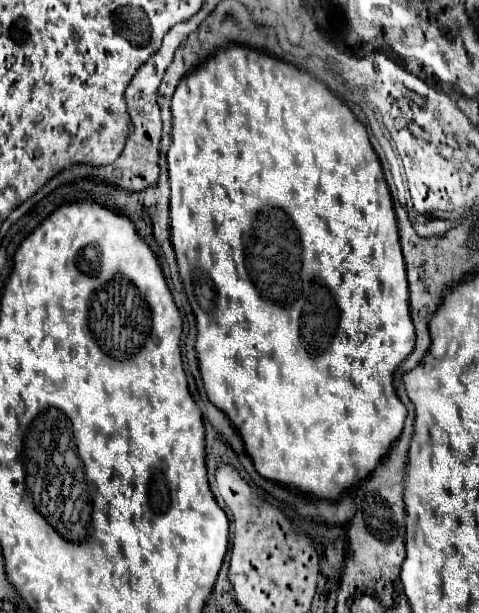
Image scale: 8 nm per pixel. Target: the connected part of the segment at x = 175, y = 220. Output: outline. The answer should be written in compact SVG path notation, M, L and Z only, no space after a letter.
M228 46L224 50L218 50L206 64L202 64L200 68L196 68L194 72L190 72L188 76L184 76L180 80L180 84L176 86L176 92L172 96L172 116L174 116L174 126L172 126L172 146L168 152L168 172L170 172L170 186L172 186L172 198L170 198L170 240L176 252L176 260L178 260L178 270L180 270L180 278L184 282L186 288L186 296L190 300L192 312L196 316L196 356L198 356L198 366L200 366L200 374L202 374L202 382L206 388L206 394L210 398L210 402L220 408L232 422L232 426L238 430L244 446L246 446L246 454L252 458L254 468L260 476L264 476L270 482L282 484L290 490L298 490L304 494L310 494L318 500L338 500L342 493L347 492L350 488L357 486L366 480L372 470L382 462L382 458L388 454L390 446L398 440L398 436L402 434L404 428L404 418L406 418L406 408L400 402L396 390L394 390L394 372L400 366L400 362L412 352L414 348L414 324L412 324L412 316L410 316L410 306L408 306L408 284L406 284L406 266L404 266L404 258L402 258L402 250L400 250L400 236L398 236L398 226L396 226L396 214L392 208L392 198L390 198L390 190L388 184L384 180L384 172L382 166L378 162L378 156L368 140L368 132L364 128L362 122L358 122L358 118L350 112L350 108L336 98L324 82L312 78L308 72L282 62L274 56L256 52L256 50L248 50L244 46Z

